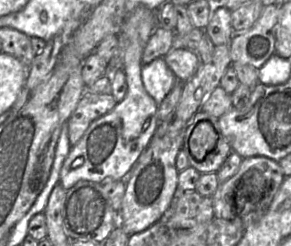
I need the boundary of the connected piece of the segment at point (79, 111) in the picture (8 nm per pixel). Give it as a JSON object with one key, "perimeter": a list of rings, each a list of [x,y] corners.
{"perimeter":[[[86,91],[68,119],[68,136],[71,146],[79,142],[94,120],[109,113],[116,104],[112,94]]]}

